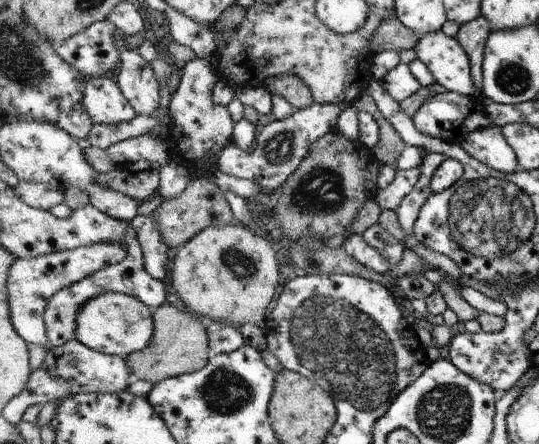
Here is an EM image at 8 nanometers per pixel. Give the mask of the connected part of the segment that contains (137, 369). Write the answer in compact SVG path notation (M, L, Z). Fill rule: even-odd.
M164 304L154 310L156 331L152 344L146 350L128 356L128 364L135 379L147 380L152 384L164 382L172 377L184 376L202 370L209 363L209 337L199 317L172 304Z

